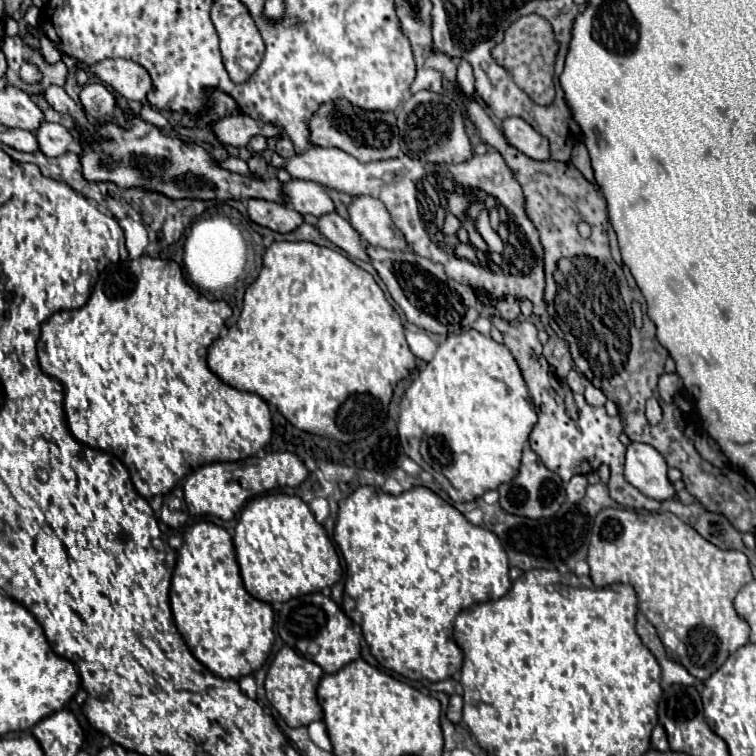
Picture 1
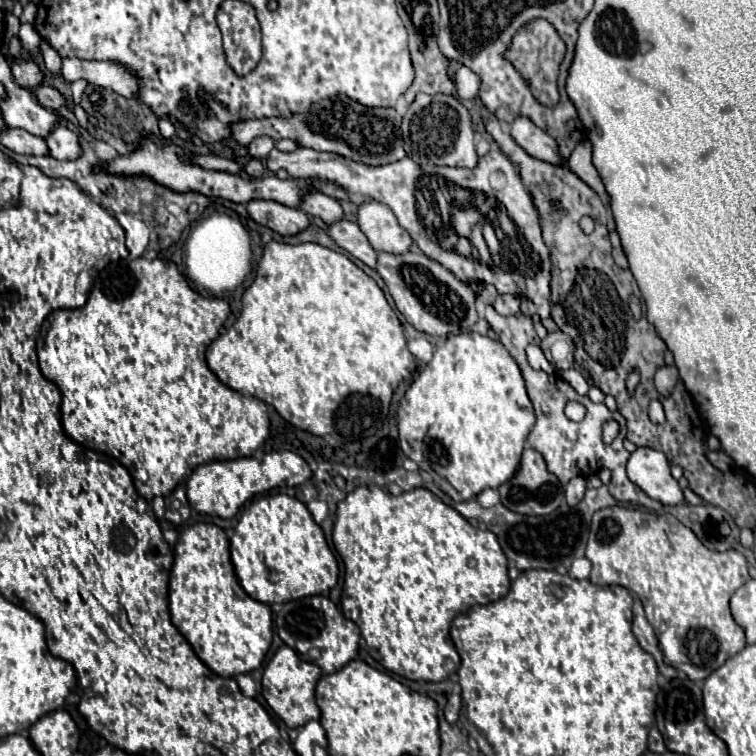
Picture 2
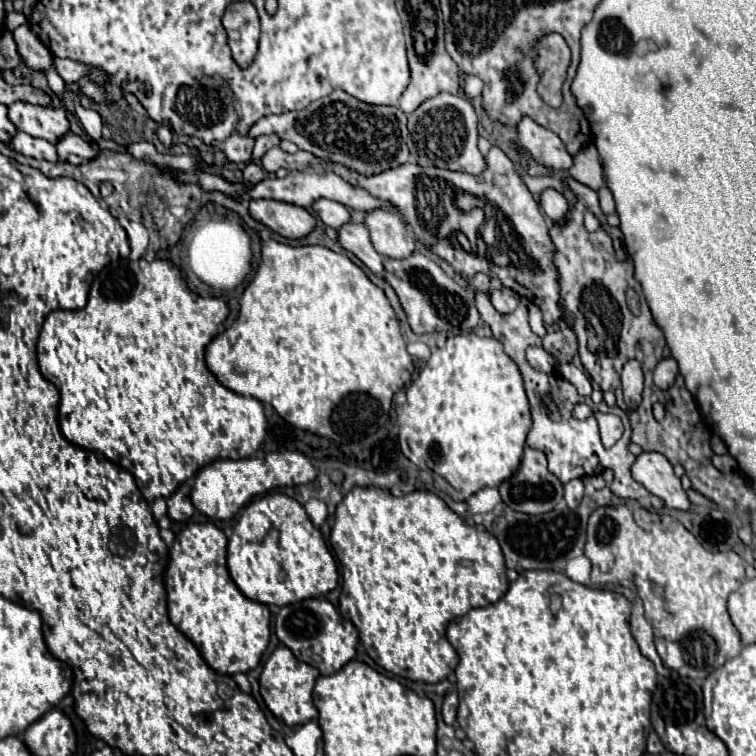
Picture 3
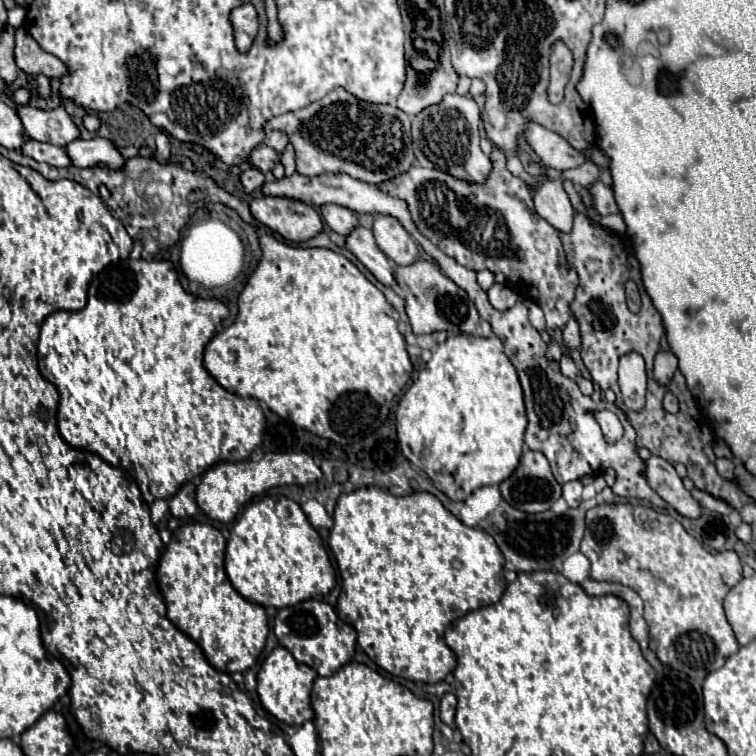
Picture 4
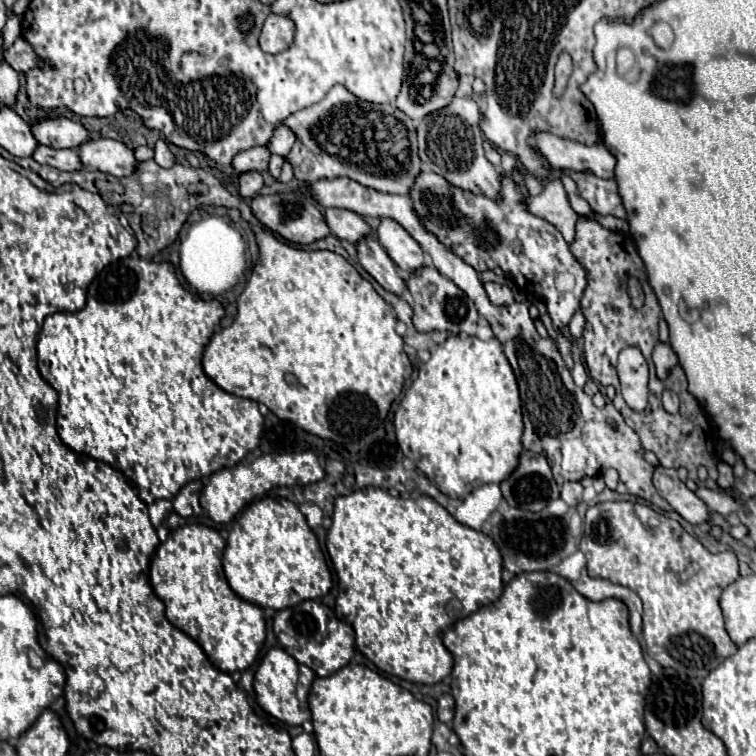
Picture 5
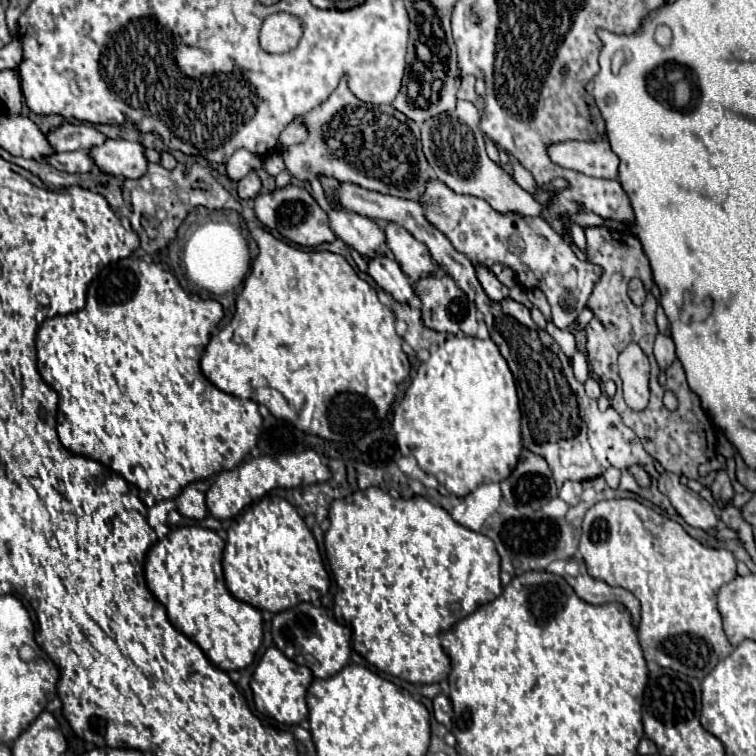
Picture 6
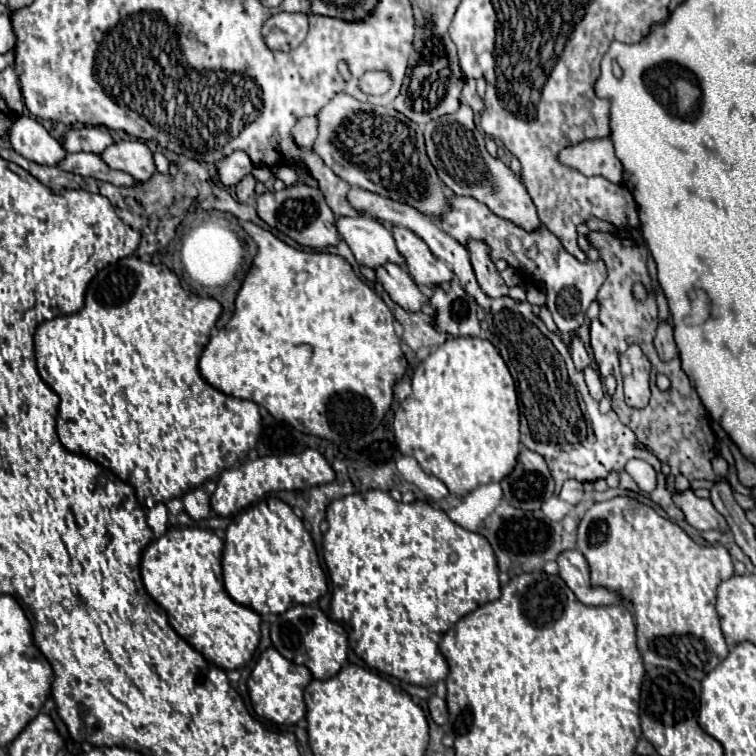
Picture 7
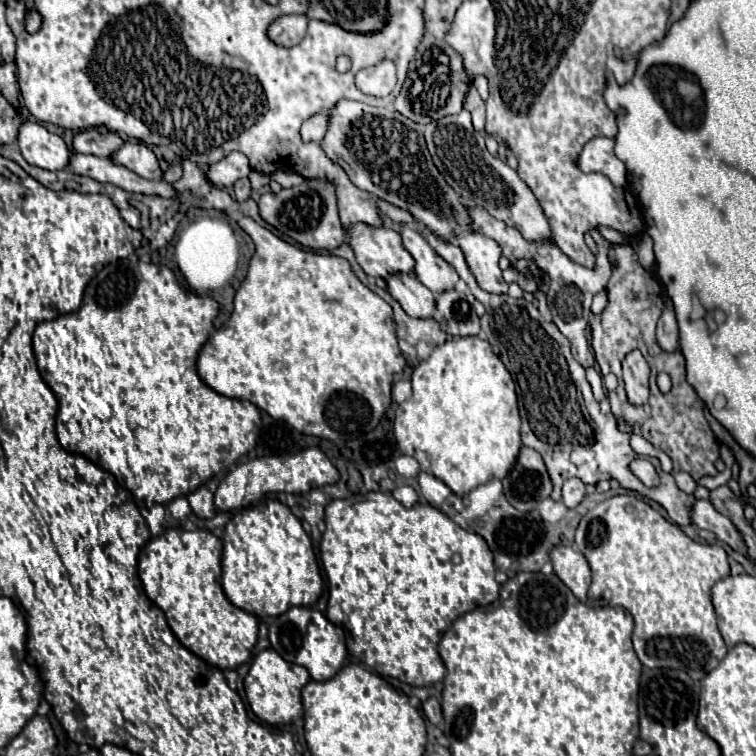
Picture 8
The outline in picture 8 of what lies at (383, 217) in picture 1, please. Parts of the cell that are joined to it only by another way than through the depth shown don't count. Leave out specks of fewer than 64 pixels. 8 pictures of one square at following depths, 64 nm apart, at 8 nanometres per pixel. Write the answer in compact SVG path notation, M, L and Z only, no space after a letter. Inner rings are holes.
M404 226L404 230L400 232L400 238L402 238L404 250L408 250L416 262L414 266L416 278L428 290L432 290L434 294L440 294L456 286L458 282L456 270L452 270L452 266L448 266L448 262L444 262L444 258L440 258L414 228Z

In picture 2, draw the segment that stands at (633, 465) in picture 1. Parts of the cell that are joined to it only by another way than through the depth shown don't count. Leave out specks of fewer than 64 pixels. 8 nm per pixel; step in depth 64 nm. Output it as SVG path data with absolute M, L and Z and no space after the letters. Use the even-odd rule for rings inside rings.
M640 446L630 454L626 464L630 482L634 482L644 494L662 504L682 504L684 496L678 482L670 474L666 456L654 448Z

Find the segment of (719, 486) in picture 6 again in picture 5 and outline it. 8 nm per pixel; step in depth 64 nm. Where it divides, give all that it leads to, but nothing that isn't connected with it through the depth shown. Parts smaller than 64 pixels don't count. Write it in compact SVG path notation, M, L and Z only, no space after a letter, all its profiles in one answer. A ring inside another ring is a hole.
M720 462L718 464L718 470L720 470L720 486L726 486L726 488L732 488L734 486L734 476L732 476L732 468L726 464L726 462Z

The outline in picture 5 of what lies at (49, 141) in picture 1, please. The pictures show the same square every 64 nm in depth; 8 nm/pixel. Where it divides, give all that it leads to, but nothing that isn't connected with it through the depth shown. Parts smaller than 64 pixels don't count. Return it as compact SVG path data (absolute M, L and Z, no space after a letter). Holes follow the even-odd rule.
M110 138L86 140L84 144L78 146L78 156L86 170L94 168L112 176L132 174L138 164L132 148Z

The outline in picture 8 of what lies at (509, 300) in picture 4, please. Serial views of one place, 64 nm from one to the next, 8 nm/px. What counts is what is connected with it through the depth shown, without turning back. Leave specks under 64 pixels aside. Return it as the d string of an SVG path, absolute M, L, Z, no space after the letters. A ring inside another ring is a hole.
M340 100L328 110L328 130L322 138L322 150L332 162L342 162L344 172L356 188L368 190L372 196L408 210L434 234L440 234L446 242L456 242L464 250L466 262L482 290L490 294L508 292L508 284L504 282L498 266L502 256L500 246L482 234L472 234L470 226L460 234L460 218L464 218L464 210L460 210L460 206L464 204L436 170L420 124L404 118L394 108L376 108L364 102Z

